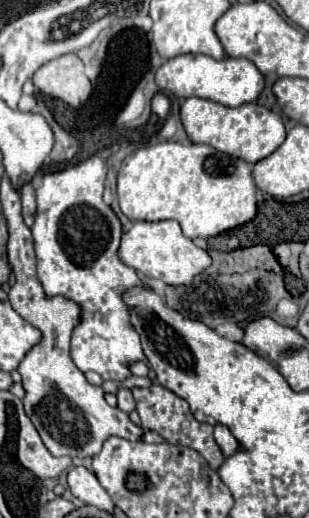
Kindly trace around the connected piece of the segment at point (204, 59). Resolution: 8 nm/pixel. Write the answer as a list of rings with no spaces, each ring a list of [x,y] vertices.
[[[177,55],[167,59],[155,73],[155,83],[161,91],[171,93],[175,97],[203,97],[217,101],[227,107],[237,107],[243,103],[251,103],[263,91],[263,75],[249,59],[233,59],[225,57],[221,61],[207,55]]]

